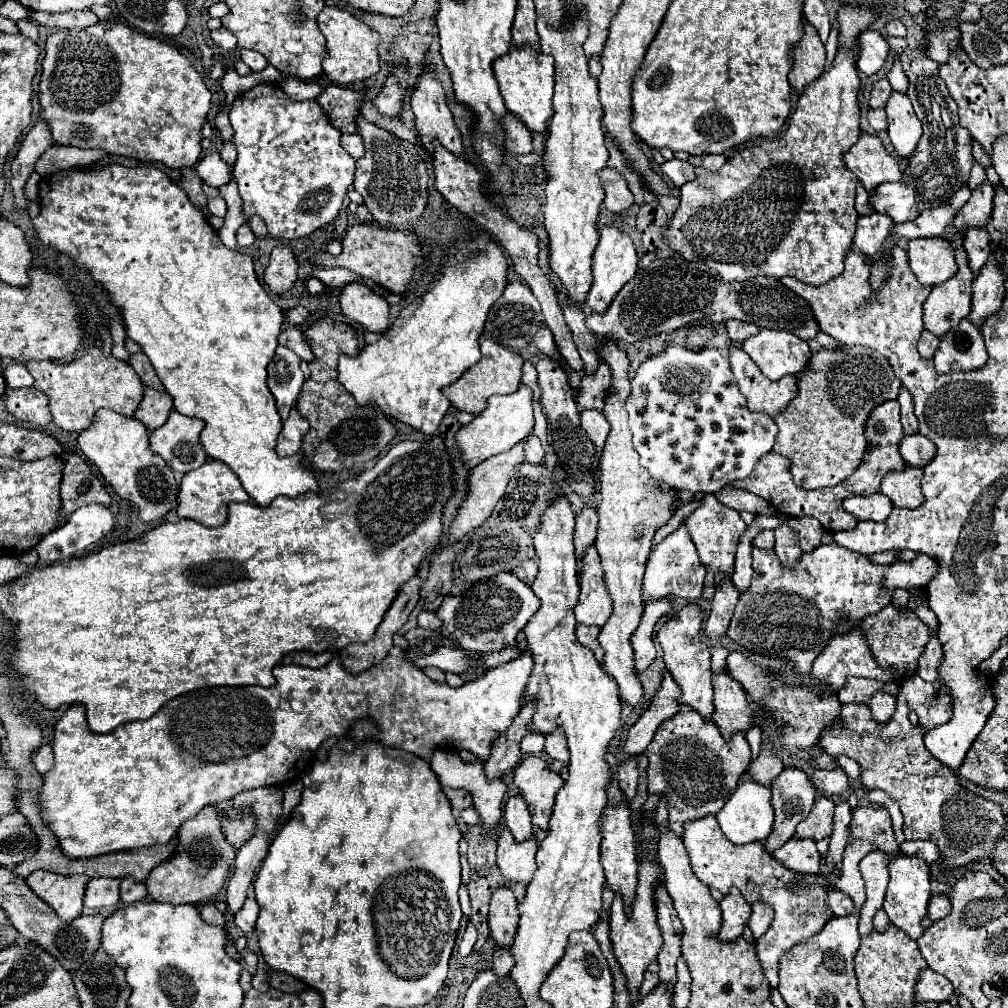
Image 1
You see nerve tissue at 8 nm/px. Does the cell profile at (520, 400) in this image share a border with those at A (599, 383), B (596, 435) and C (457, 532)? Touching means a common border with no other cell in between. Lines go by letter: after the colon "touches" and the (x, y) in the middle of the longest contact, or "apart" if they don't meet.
A: apart
B: apart
C: touches (496, 454)

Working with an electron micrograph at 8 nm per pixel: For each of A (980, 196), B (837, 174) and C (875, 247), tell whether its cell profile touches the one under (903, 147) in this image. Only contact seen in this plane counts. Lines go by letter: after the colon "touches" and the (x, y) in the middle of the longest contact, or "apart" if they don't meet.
A: apart
B: apart
C: apart

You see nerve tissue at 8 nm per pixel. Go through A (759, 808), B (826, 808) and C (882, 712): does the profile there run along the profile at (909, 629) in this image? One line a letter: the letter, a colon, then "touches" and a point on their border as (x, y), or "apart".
A: apart
B: apart
C: apart

